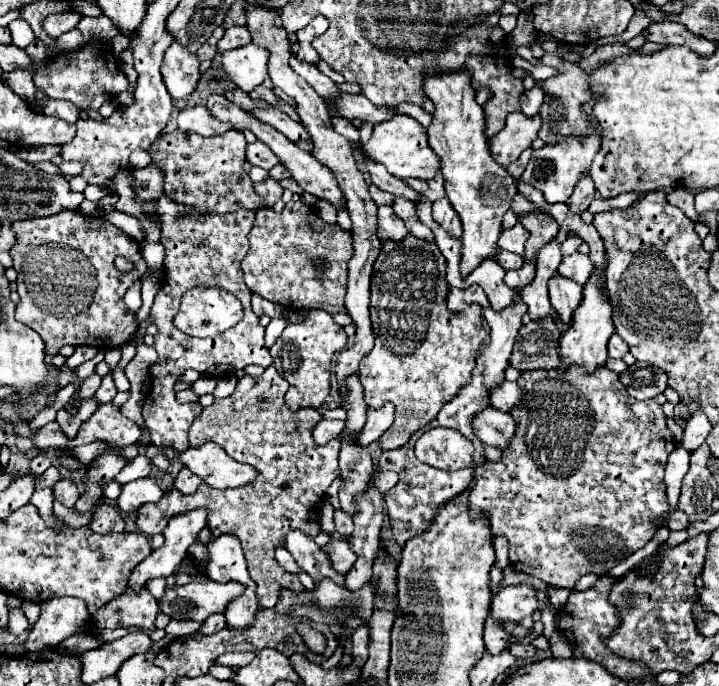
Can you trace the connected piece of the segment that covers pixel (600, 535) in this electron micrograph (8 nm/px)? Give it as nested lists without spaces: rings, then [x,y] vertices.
[[[572,365],[566,371],[564,369],[534,369],[534,371],[524,371],[518,379],[522,393],[522,401],[518,403],[516,409],[510,411],[512,419],[516,421],[516,433],[508,441],[508,445],[502,449],[502,459],[500,461],[484,461],[474,467],[474,487],[468,495],[468,509],[470,517],[484,517],[490,523],[492,535],[504,535],[510,543],[510,561],[512,567],[528,573],[532,577],[542,579],[544,583],[552,587],[562,587],[562,589],[574,589],[576,581],[586,575],[586,573],[606,573],[614,565],[622,563],[626,557],[630,557],[634,551],[642,549],[658,531],[658,525],[654,523],[660,515],[668,513],[668,503],[666,503],[666,485],[664,485],[664,465],[674,449],[674,439],[672,433],[666,427],[666,415],[662,411],[662,405],[652,399],[650,407],[650,417],[652,419],[642,419],[640,415],[634,413],[632,405],[636,399],[632,399],[622,381],[620,375],[610,371],[606,365],[598,367],[594,373],[588,373],[586,367]]]

